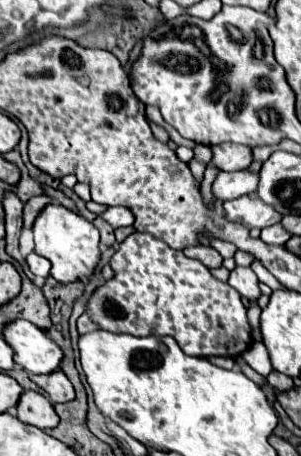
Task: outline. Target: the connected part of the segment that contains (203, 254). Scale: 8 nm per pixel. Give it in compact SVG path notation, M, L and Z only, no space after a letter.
M196 244L196 246L188 246L182 250L188 258L196 258L200 262L204 262L208 268L218 268L222 266L222 256L218 250L214 250L212 246L206 246L206 244Z

